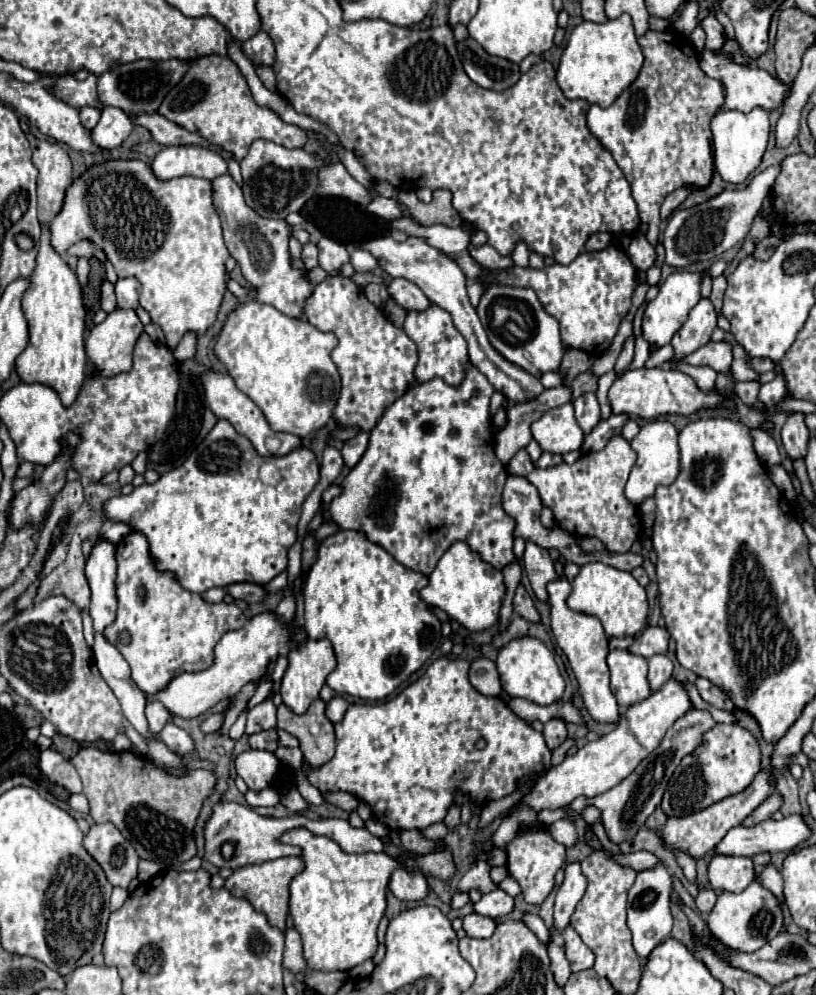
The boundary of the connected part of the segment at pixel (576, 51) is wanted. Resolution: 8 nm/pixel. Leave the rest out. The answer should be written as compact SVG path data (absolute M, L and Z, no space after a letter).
M628 13L600 25L582 21L572 31L568 45L560 57L556 81L566 99L584 99L588 103L608 107L638 77L642 63L644 57L640 45L636 43L632 19Z

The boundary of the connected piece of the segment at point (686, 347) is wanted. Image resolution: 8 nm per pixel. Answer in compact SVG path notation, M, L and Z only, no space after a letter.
M700 299L688 315L688 321L676 331L670 345L676 351L676 361L690 355L698 347L710 341L712 331L716 329L716 311L710 299Z

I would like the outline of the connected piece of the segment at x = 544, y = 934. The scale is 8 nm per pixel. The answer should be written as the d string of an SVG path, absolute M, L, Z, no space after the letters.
M526 913L526 915L524 915L524 923L526 923L528 929L538 937L538 941L542 941L542 945L548 945L548 943L550 943L550 931L546 929L544 921L542 921L538 915Z

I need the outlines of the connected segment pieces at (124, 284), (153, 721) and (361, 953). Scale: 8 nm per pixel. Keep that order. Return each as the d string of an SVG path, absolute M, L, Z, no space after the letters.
M134 277L118 279L116 297L118 297L120 309L136 309L138 307L138 295L140 295L140 283Z
M148 701L148 705L146 705L146 719L148 719L150 729L158 735L162 731L162 727L168 723L170 713L160 701Z
M292 829L280 841L302 847L306 869L290 883L290 915L302 937L304 961L310 971L350 971L352 967L372 959L378 941L376 929L386 911L384 893L392 871L402 863L420 869L438 879L454 875L452 855L448 851L428 853L418 859L392 859L386 853L344 853L340 845L328 837L314 837L308 829Z

